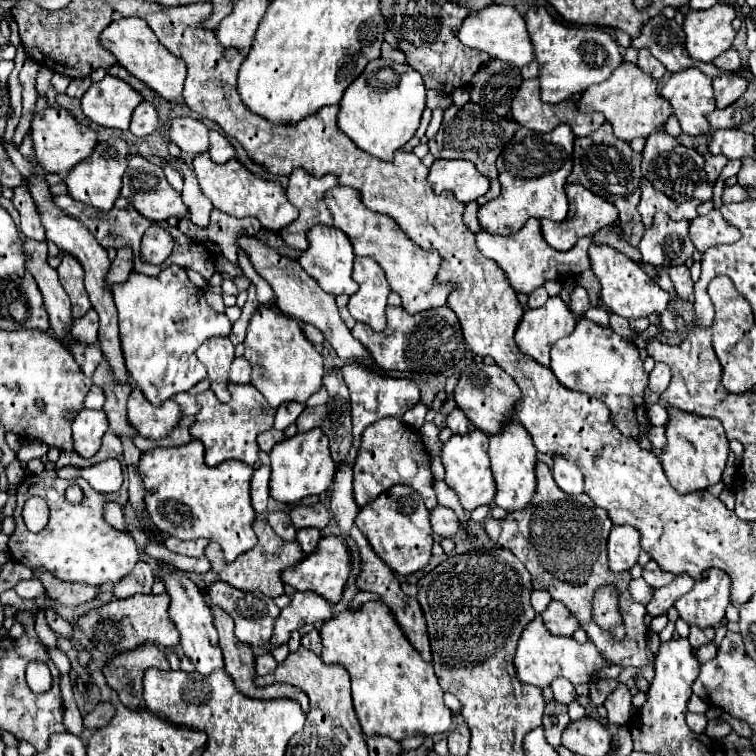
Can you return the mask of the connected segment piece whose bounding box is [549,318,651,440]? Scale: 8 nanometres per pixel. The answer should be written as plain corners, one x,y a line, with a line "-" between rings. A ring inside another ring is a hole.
581,318
575,326
575,330
557,340
551,348
551,372
555,374
555,378
569,390
577,390
583,394
589,394
601,402
605,402
609,406
609,410
615,416
615,426
619,428
624,436
635,440
643,440
647,438
647,432
651,426
647,426
649,418
647,414
637,414
637,408
643,408
643,392
647,388
647,374
643,370
643,360
639,358
639,352
633,344
629,344
627,340
623,340
621,336
617,336
611,328
603,328
587,318

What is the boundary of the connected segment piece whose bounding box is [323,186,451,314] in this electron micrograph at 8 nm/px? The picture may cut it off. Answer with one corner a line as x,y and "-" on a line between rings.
335,186
325,192
323,196
325,206
333,214
333,226
343,230
349,240
353,242
355,256
369,256
385,270
389,286
393,292
401,296
403,308
409,314
417,314
423,310
439,308
447,302
447,296
451,294
451,288
447,284
439,284
435,280
439,272
439,252
435,250
423,250
417,246
405,232
401,232
399,224
391,220
391,216
371,212
363,206
359,200
359,194
353,188
347,186

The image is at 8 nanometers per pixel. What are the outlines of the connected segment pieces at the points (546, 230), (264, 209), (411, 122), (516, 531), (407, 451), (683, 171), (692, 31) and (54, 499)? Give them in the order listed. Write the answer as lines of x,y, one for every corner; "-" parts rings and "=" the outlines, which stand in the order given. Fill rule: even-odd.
567,184
565,192
575,214
561,224
541,220
543,236
555,250
569,250
575,246
577,238
593,236
597,230
617,222
617,208
581,184
=
207,152
205,154
197,154
193,158
193,172
197,176
201,192
211,200
211,204
215,208
219,208
221,212
225,212
229,216
235,216
235,218
255,216
255,218
261,220
263,228
273,230
273,232
285,228
297,216
297,208
293,204
289,204
289,200
287,200
285,190
281,188
281,184
253,176
235,158
227,160
225,164
215,164
207,156
=
371,60
363,70
363,76
347,88
339,102
337,126
339,130
363,152
391,162
393,154
403,148
419,128
421,112
425,110
425,84
423,76
407,64
393,60
=
537,462
535,466
537,476
537,490
527,504
527,508
519,512
509,512
503,520
487,518
485,520
485,532
487,536
499,544
501,548
511,550
529,570
531,584
535,590
547,590
551,598
563,602
571,614
579,620
579,626
587,632
589,640
599,648
603,658
607,658
613,664
619,666
633,666
643,668
653,662
653,654
647,650
647,630
643,624
645,618
645,606
637,604
629,592
631,574
621,572
615,574
609,570
607,564
607,536
611,530
611,520
603,508
595,508
591,500
585,494
579,496
567,496
563,492
553,476
551,470
-
605,584
613,584
619,590
619,608
623,612
627,636
623,642
617,642
609,632
603,632
591,616
591,600
593,592
=
379,420
379,424
371,424
367,432
363,432
363,444
357,454
357,462
353,466
353,496
359,508
367,506
367,502
375,500
387,488
395,484
405,484
421,494
425,506
431,510
437,504
437,496
433,492
433,476
429,468
429,454
421,442
421,436
403,424
403,420
=
653,132
651,136
647,136
647,142
645,142
645,148
641,154
643,154
643,160
641,160
643,178
649,180
655,190
663,192
677,204
691,200
691,198
697,198
701,202
711,200
713,186
707,184
707,174
703,172
705,158
697,150
681,146
677,142
677,138
665,134
665,132
=
715,4
709,10
687,12
683,30
689,56
701,62
713,62
719,54
729,50
735,40
735,30
731,26
733,20
735,8
725,4
=
107,432
103,436
101,450
89,460
81,458
77,452
61,452
59,460
55,462
55,468
59,470
59,468
63,468
67,464
75,464
75,466
85,468
85,466
91,466
91,464
107,460
107,458
117,458
123,464
123,476
125,476
121,488
117,492
111,492
111,494
101,494
97,490
93,490
87,484
87,480
83,480
83,478
61,480
57,476
57,472
49,472
49,470
45,470
43,474
37,474
37,476
31,474
19,484
19,488
17,488
17,506
15,506
15,512
13,512
15,532
9,536
9,552
11,552
11,558
15,562
21,562
23,566
27,566
31,570
45,568
55,578
59,578
63,582
83,582
83,584
93,584
93,586
109,584
109,582
115,584
115,582
119,582
123,576
127,576
133,570
133,566
139,560
139,552
137,552
133,536
117,532
115,528
111,528
103,520
103,502
105,500
115,500
121,506
125,506
129,502
129,494
127,494
127,486
129,486
127,466
125,466
125,460
123,460
123,446
121,446
119,438
115,434
111,434
111,432
-
71,484
77,484
83,490
85,502
79,502
79,504
67,502
65,490
-
33,496
43,498
47,502
47,506
49,506
49,522
37,534
27,530
27,526
23,522
23,516
21,516
21,510
23,510
25,502
29,498
33,498

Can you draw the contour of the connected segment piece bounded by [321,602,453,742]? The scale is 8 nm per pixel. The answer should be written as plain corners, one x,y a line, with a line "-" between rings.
367,602
359,612
341,612
339,616
327,620
321,630
323,654
321,660
325,664
341,664
347,668
351,678
351,694
353,694
353,710
359,718
361,732
365,738
371,736
389,736
401,742
407,736
433,736
447,732
453,724
451,710
443,702
443,690
435,680
435,672
429,662
425,662
411,644
407,644
405,636
395,628
391,616
387,616
387,608
379,602

